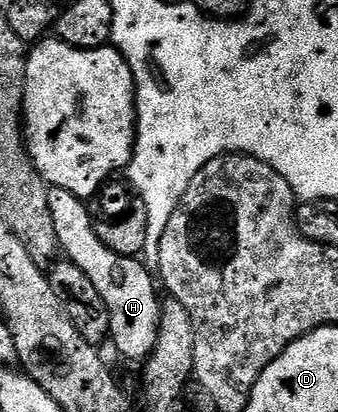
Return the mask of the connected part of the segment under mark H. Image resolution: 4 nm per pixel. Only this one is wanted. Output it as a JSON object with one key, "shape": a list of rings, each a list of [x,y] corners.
{"shape":[[[51,187],[49,213],[53,213],[53,229],[57,229],[62,254],[77,264],[87,274],[89,281],[97,285],[97,293],[105,297],[111,322],[109,338],[117,341],[122,358],[127,361],[146,360],[157,345],[161,306],[161,295],[155,292],[156,280],[152,272],[138,258],[118,255],[107,248],[97,237],[88,204],[73,193],[60,187]]]}

